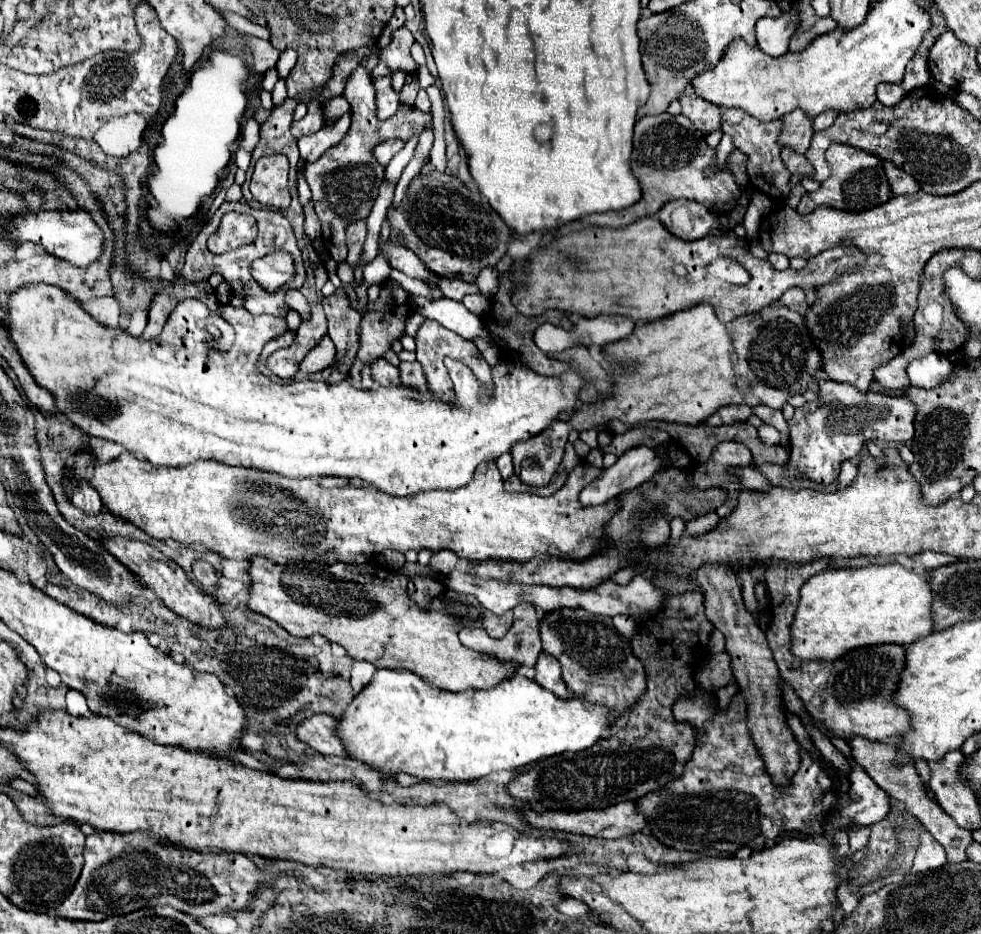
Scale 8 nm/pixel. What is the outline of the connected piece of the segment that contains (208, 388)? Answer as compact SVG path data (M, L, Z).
M29 285L23 289L17 289L15 293L11 293L9 297L9 333L11 333L11 341L17 345L17 351L21 355L21 359L25 361L27 369L31 371L31 375L35 377L35 381L45 387L47 391L51 391L55 395L55 403L57 409L83 433L91 435L91 437L101 437L107 441L115 441L119 445L123 445L127 451L155 463L155 465L171 465L171 467L183 467L189 465L191 461L197 459L217 459L223 461L227 465L241 465L241 467L251 467L251 469L259 469L259 471L267 471L267 473L279 473L285 477L323 477L323 475L337 475L337 477L359 477L369 485L375 485L377 489L389 493L389 495L413 495L419 491L431 491L431 489L455 489L455 487L463 487L471 481L475 467L485 461L485 459L497 459L499 455L511 451L511 447L517 441L527 441L533 435L541 433L547 429L547 425L551 425L551 421L555 421L559 417L559 413L573 413L579 409L581 401L579 401L579 391L587 385L587 379L579 373L579 371L567 371L559 377L543 377L537 375L531 369L525 369L523 365L517 365L513 361L507 359L499 359L497 365L491 367L491 379L493 379L493 393L487 395L487 399L483 401L483 383L471 373L471 369L467 365L463 365L460 361L455 361L449 357L445 357L444 363L447 367L450 378L453 382L453 391L455 391L455 403L443 403L439 399L433 397L431 391L417 391L415 387L405 387L405 385L395 385L395 387L379 387L377 391L365 391L365 389L357 389L355 385L351 385L347 379L339 381L335 385L327 385L325 381L313 381L313 379L305 379L303 381L291 381L291 383L275 383L269 377L265 377L263 373L257 371L255 363L259 359L259 353L263 349L263 345L267 345L271 339L281 337L283 333L287 333L287 323L283 317L273 317L273 315L251 315L245 307L231 307L231 305L219 305L217 315L225 317L225 321L235 329L235 343L229 351L219 351L213 345L209 345L207 341L207 333L199 331L197 321L199 319L207 319L211 317L211 309L199 301L199 299L183 299L179 301L179 305L173 309L173 313L169 315L169 321L165 325L165 329L161 331L159 337L155 339L143 339L143 337L133 337L131 333L127 333L125 329L119 327L105 327L99 321L95 321L83 307L81 303L77 303L67 291L57 289L53 285Z

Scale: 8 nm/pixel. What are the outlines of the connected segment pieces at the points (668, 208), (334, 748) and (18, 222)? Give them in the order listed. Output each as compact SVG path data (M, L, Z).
M687 199L669 201L663 209L659 209L657 217L671 233L677 233L677 237L685 241L701 239L709 235L711 229L719 227L717 215L713 215L705 205Z
M317 715L303 721L297 727L297 737L307 745L311 745L321 755L337 755L337 757L351 759L345 751L345 743L337 735L337 725L339 721L335 717Z
M41 211L41 213L25 213L21 217L15 217L11 223L11 235L7 239L13 239L17 243L31 241L41 243L51 255L61 257L73 265L87 267L93 261L97 261L105 247L103 231L97 227L93 217L87 211Z

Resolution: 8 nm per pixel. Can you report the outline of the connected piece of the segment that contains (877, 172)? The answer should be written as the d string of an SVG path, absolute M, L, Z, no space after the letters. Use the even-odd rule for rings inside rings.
M835 143L827 149L827 161L831 167L831 177L827 181L823 181L817 191L807 193L801 199L801 203L797 207L797 211L801 215L807 215L807 213L815 211L817 207L833 207L833 209L857 213L857 211L873 209L873 207L891 199L891 185L887 181L883 161L877 155L867 153L863 149L857 149L853 145Z

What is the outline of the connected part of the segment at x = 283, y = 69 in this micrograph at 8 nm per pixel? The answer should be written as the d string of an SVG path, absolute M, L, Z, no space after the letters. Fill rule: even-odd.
M285 49L277 61L277 71L279 71L279 77L281 79L287 79L289 71L295 67L295 61L297 61L297 53L293 49Z

